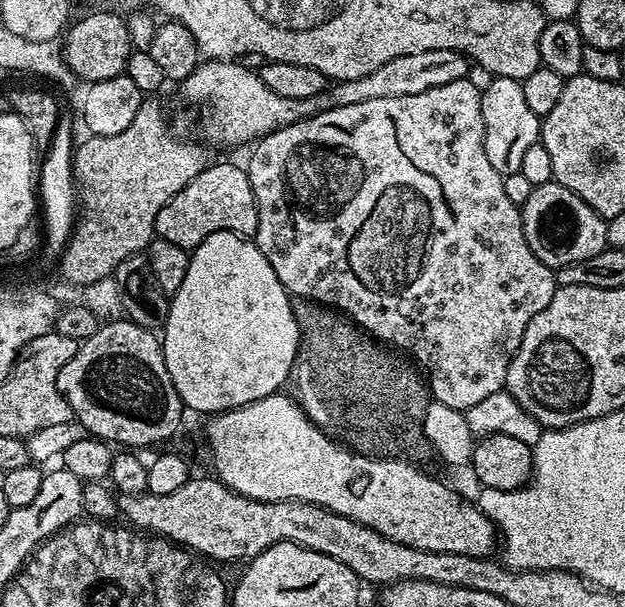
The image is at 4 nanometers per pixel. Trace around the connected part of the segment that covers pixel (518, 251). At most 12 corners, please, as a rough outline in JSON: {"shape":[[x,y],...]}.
{"shape":[[466,77],[256,140],[255,242],[461,412],[558,289]]}

